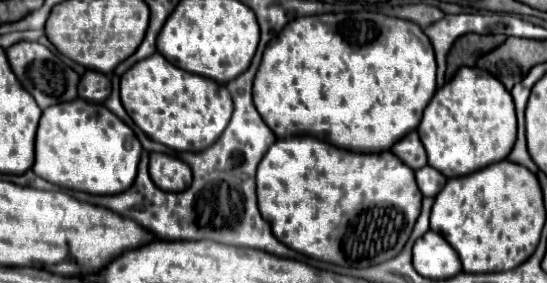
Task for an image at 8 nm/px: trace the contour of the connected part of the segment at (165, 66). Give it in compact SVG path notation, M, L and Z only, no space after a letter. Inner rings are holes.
M160 52L140 60L120 78L120 98L134 124L172 150L200 152L208 148L228 126L232 116L232 98L224 84L184 72L172 66Z

